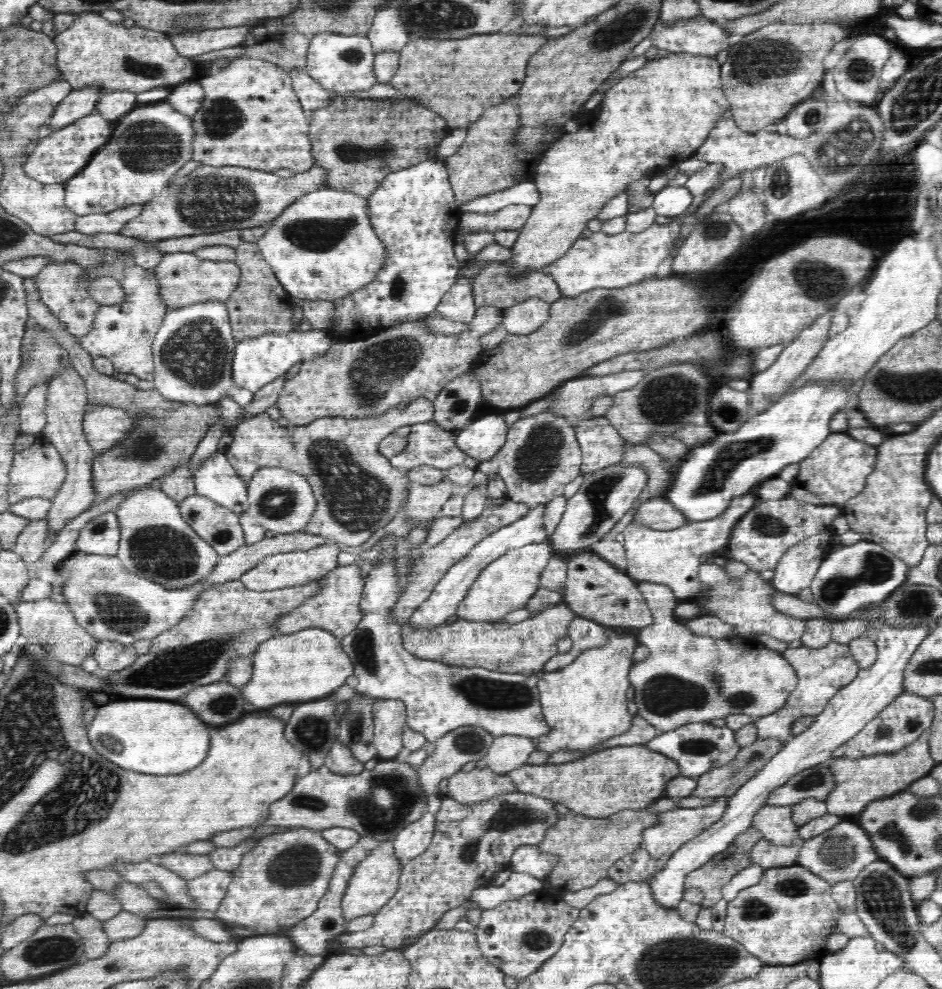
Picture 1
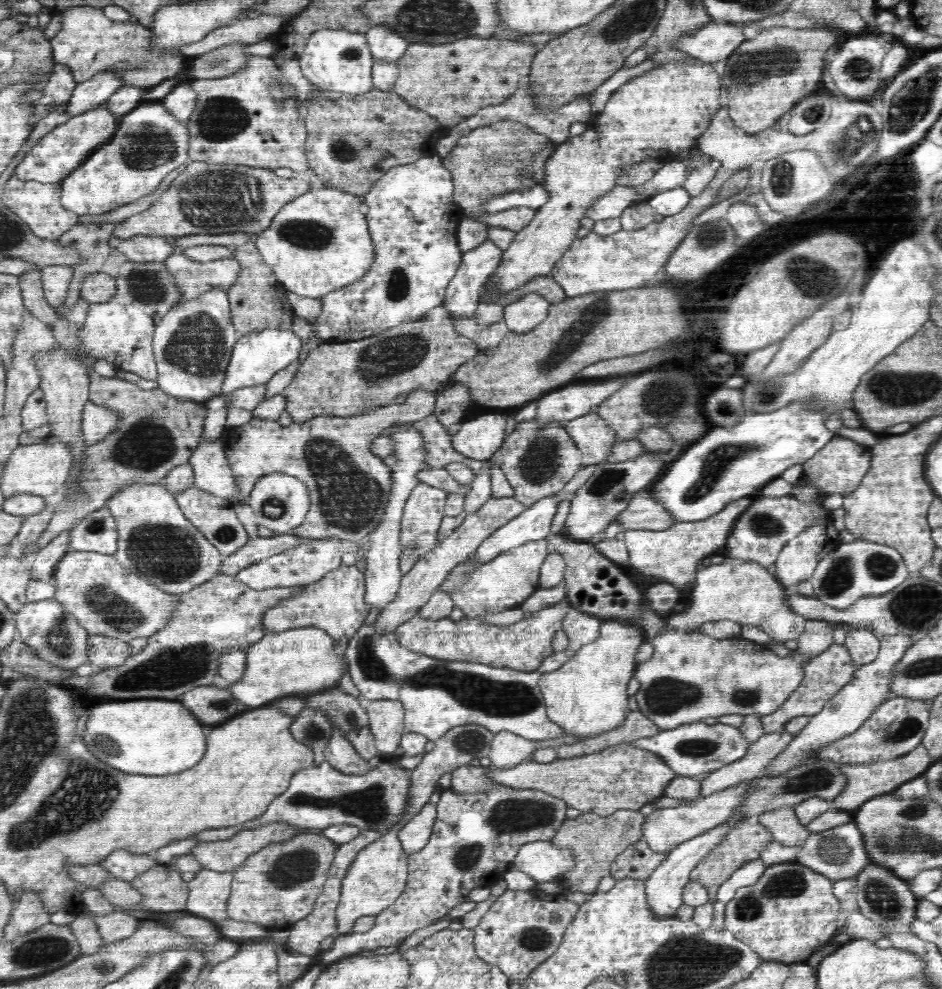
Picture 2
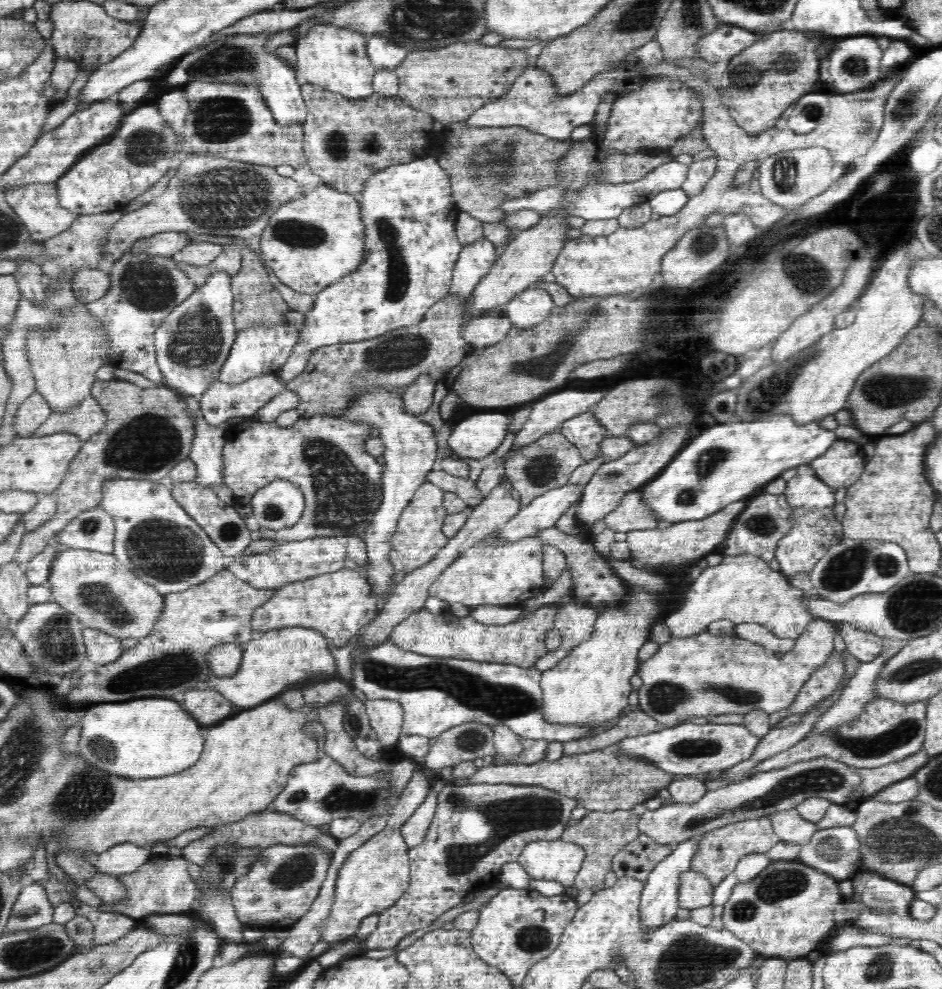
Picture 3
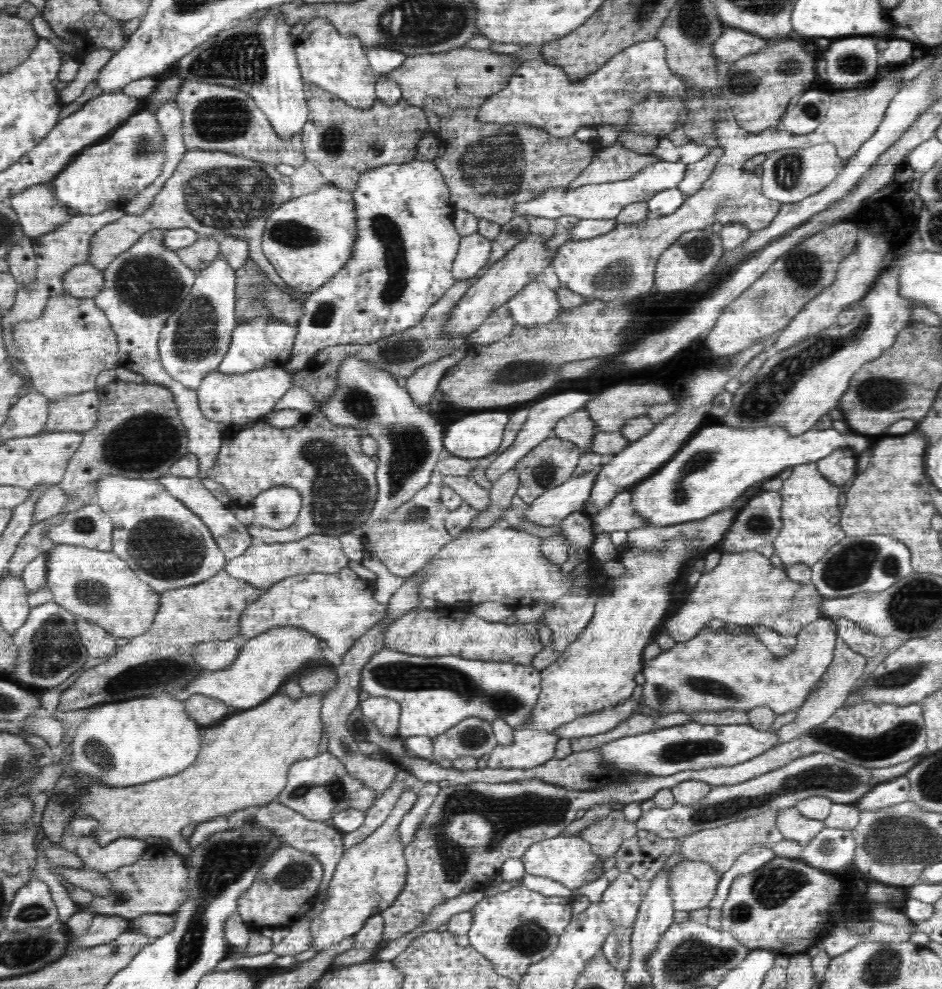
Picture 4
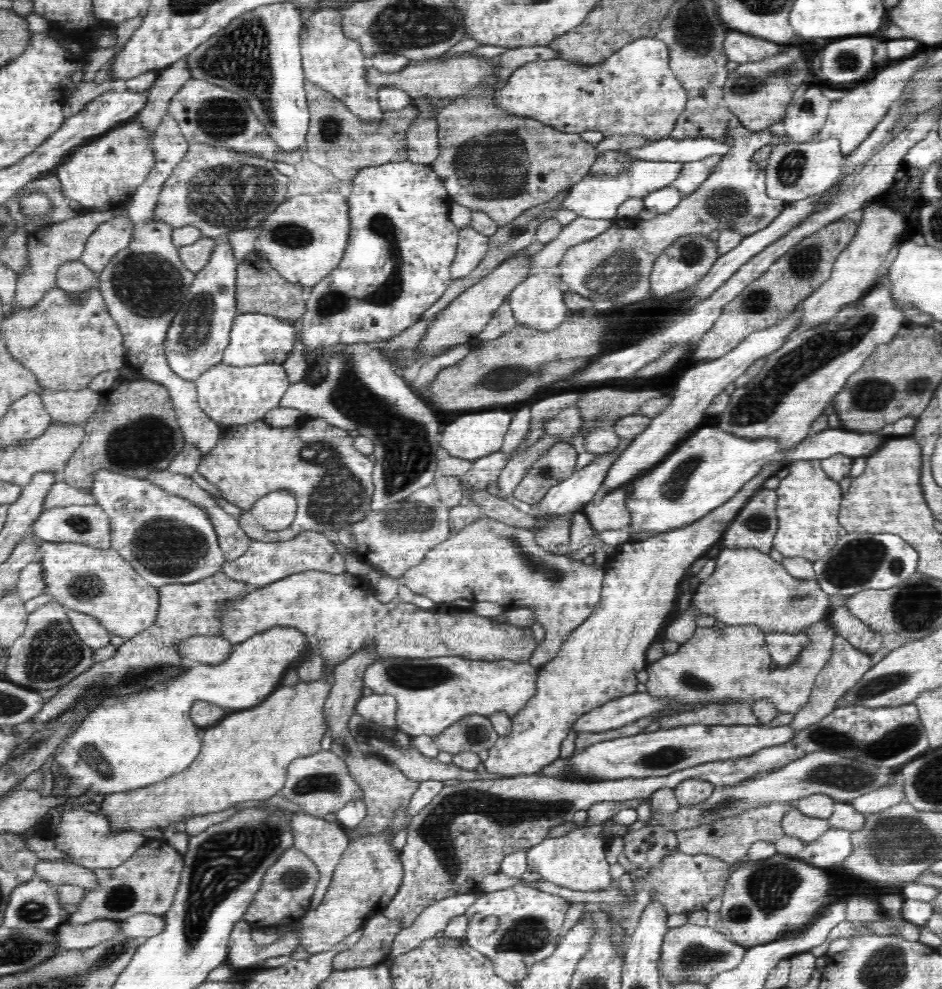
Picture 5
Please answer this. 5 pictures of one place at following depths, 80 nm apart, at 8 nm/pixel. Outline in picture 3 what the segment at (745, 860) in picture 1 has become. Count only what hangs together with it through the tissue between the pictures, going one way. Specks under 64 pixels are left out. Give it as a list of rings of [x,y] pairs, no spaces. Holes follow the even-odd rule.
[[[768,816],[726,825],[690,840],[695,840],[699,844],[699,849],[696,850],[696,854],[692,858],[691,869],[707,876],[712,888],[716,888],[736,868],[742,856],[754,854],[754,852],[766,852],[771,850],[772,846],[781,842],[780,838],[774,833],[774,828]]]

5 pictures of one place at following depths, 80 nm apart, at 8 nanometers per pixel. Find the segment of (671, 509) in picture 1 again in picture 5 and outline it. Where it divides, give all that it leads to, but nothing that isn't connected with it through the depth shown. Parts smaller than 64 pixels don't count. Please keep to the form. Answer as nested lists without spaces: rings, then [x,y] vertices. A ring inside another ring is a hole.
[[[616,488],[608,494],[597,495],[582,508],[582,512],[586,513],[590,525],[597,533],[628,527],[631,516],[625,507],[625,496],[622,488]]]

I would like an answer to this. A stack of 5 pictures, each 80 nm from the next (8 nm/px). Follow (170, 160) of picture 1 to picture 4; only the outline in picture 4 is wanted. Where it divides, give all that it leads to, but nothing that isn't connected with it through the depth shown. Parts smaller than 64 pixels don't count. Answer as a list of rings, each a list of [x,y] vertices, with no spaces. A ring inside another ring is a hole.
[[[148,109],[137,110],[98,143],[84,148],[53,180],[59,202],[74,214],[100,214],[108,209],[122,209],[137,193],[152,184],[164,166],[164,135],[157,118]]]

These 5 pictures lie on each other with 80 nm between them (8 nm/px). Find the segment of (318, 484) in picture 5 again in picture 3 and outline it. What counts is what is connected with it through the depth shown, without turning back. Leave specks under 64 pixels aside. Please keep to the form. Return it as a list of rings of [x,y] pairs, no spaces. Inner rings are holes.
[[[314,415],[300,419],[294,426],[283,428],[276,422],[257,422],[248,420],[243,424],[232,425],[226,432],[226,444],[222,450],[224,459],[224,484],[232,490],[235,502],[250,503],[252,495],[273,480],[286,479],[304,493],[305,508],[302,518],[294,525],[282,530],[270,530],[261,527],[256,538],[272,541],[301,541],[324,536],[342,538],[354,534],[360,538],[371,525],[374,513],[382,502],[382,468],[375,456],[364,448],[364,444],[375,435],[374,428],[362,422],[349,422],[342,417]]]

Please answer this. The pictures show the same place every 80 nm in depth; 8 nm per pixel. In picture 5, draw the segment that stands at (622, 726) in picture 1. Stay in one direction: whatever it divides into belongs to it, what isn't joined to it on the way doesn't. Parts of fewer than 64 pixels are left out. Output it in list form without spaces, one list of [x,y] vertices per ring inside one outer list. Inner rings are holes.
[[[778,462],[764,466],[760,474],[756,474],[752,480],[744,484],[736,496],[680,529],[660,533],[648,540],[632,540],[618,546],[617,556],[604,566],[601,601],[592,611],[591,616],[568,634],[568,640],[560,646],[558,654],[539,668],[536,678],[536,694],[527,698],[522,710],[511,719],[510,734],[506,738],[500,736],[496,744],[488,750],[488,758],[484,761],[486,771],[505,777],[538,775],[560,756],[560,744],[568,736],[577,718],[583,717],[587,712],[606,702],[636,692],[636,685],[639,683],[636,673],[645,669],[648,663],[647,650],[662,632],[668,614],[674,610],[682,578],[686,576],[692,564],[698,558],[706,556],[714,543],[722,538],[727,526],[744,508],[749,498],[763,488],[765,480],[781,468]]]

